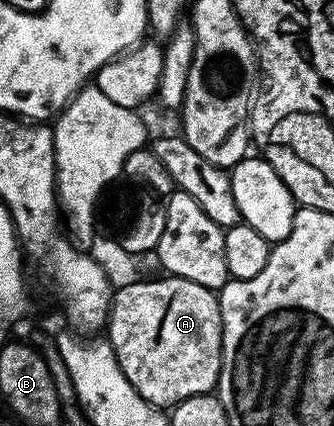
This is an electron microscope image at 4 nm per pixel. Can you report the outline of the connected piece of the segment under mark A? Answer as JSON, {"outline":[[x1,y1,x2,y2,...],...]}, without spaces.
{"outline":[[173,276,161,277,151,282,139,280,113,291,108,341,134,393,144,396,144,400,156,408,173,408,188,400,188,396,209,394,217,387,222,363,222,313,218,294,204,288,204,284,192,284,192,280]]}

